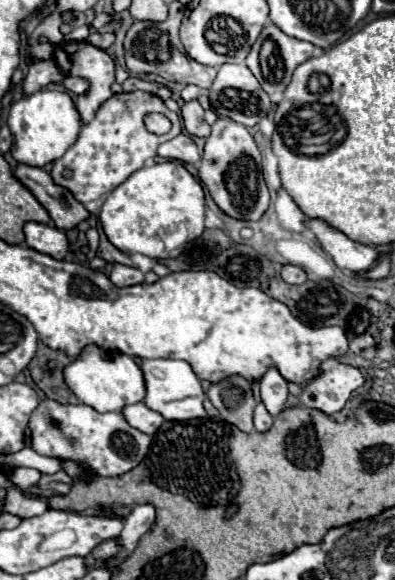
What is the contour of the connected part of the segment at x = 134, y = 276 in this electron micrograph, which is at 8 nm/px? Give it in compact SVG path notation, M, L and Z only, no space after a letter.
M113 265L113 271L111 271L109 279L111 279L117 287L129 287L129 285L143 283L143 273L141 273L139 269L135 269L135 267Z

